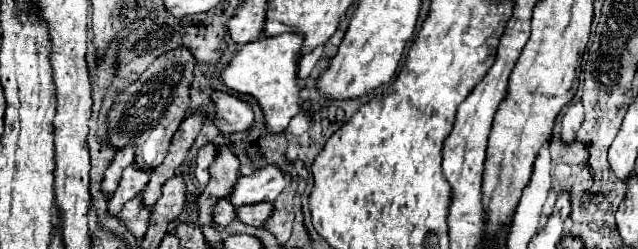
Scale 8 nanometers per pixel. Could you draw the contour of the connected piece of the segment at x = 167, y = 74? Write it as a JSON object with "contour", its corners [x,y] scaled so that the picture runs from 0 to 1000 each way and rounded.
{"contour":[[[281,189],[268,213],[255,213],[255,229],[249,229],[208,341],[202,341],[180,398],[180,422],[171,446],[171,574],[180,582],[183,598],[199,582],[199,598],[183,606],[177,655],[165,687],[165,719],[158,743],[165,783],[174,783],[183,759],[193,679],[208,647],[224,679],[240,679],[243,663],[255,655],[255,639],[265,614],[268,550],[277,534],[281,502],[287,494],[296,446],[296,414],[299,414],[296,357],[303,325],[303,261],[306,261],[306,229],[293,189]]]}

